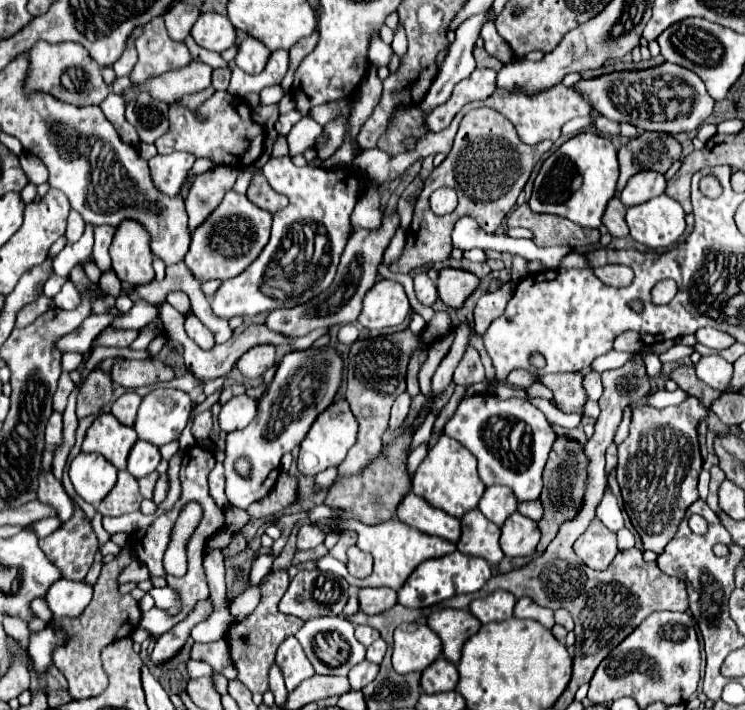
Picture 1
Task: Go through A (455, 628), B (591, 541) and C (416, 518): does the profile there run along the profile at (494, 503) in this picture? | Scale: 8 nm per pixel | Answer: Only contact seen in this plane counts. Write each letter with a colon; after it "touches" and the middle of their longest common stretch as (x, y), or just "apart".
A: apart
B: apart
C: apart

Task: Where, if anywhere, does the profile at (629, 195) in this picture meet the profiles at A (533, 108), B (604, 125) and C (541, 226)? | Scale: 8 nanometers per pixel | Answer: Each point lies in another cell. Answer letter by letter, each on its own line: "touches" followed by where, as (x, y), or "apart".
A: apart
B: apart
C: apart

